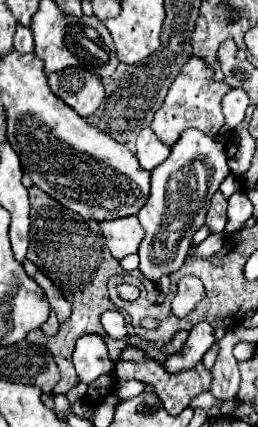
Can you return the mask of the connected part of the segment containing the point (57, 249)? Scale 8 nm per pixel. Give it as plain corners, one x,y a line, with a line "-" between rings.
31,187
29,189
29,199
31,199
31,247
27,251
27,259
31,263
35,263
39,267
39,271
43,271
61,291
63,295
73,303
73,313
71,317
67,319
67,323
63,323
59,327
59,333
51,339
47,339
43,335
43,331
31,331
31,335
27,335
27,341
29,343
35,343
35,345
43,345
51,351
59,371
61,371
61,379
59,383
55,385
53,389
53,395
59,395
59,393
67,393
69,389
73,389
79,379
77,379
77,373
75,373
75,367
73,367
73,361
71,361
71,355
73,355
73,347
75,347
75,341
85,335
85,333
97,333
103,337
103,341
107,343
107,349
109,349
109,357
113,361
119,359
121,351
125,349
125,345
133,345
133,347
139,347
143,349
145,353
151,357
151,359
162,363
163,351
165,354
173,354
180,351
185,345
185,341
189,337
187,331
177,331
173,335
173,339
163,345
163,347
153,347
151,343
147,343
145,339
141,337
135,337
135,331
133,327
129,329
129,337
123,339
123,341
117,341
117,339
111,339
105,329
101,327
99,323
99,315
107,309
115,309
115,303
109,301
109,291
107,291
107,283
109,283
109,277
113,275
123,275
123,267
119,265
119,261
115,261
115,257
109,253
109,249
105,247
103,243
103,233
99,229
99,223
97,221
85,221
81,219
75,211
63,207
61,203
57,203
55,199
51,199
45,191
41,191
39,187

